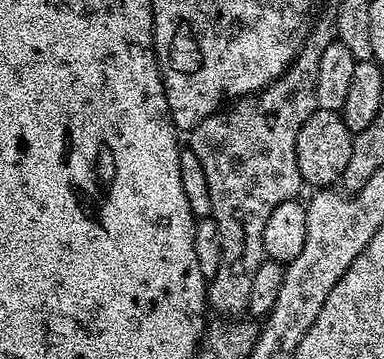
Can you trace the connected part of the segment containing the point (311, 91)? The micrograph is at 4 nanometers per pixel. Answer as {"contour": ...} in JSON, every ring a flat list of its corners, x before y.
{"contour":[[317,23,312,31,308,33,308,38,304,42,303,48,300,49,299,56,295,56,291,66,286,69,283,74,272,84,267,84,258,95,243,97,231,105,227,110,215,112,210,118,206,118,198,127,191,129,189,140,186,140,187,147,194,154,198,154,198,162,202,162,202,170,206,170,206,186,210,186,210,206,212,207,211,220,218,226,218,238,222,246,222,258,218,258,218,270,207,281,206,284,206,304,209,309,212,308,217,312,220,318,240,318,248,311,248,303,250,302,250,290,254,279,254,274,258,270,258,266,262,266,262,262,266,259,264,247,262,246,262,230,266,230,266,221,270,219,270,214,274,214,274,209,282,206,282,202,297,199,301,194,302,181,300,179,300,171,298,170,298,158,296,157,296,139,298,138,298,130,302,130,302,126,306,122,306,118,310,118,310,114,314,114,317,110,316,99,318,98,318,58,322,58,322,50,326,50,326,46,330,46,330,42,334,39,334,28,331,23]]}

